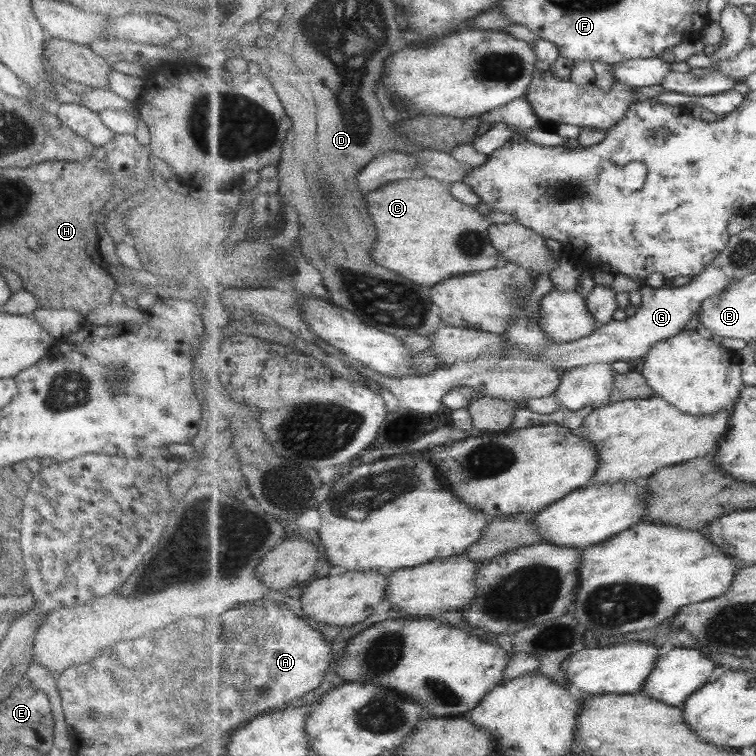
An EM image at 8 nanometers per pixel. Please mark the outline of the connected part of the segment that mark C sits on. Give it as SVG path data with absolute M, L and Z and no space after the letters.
M423 176L396 180L366 193L364 200L373 222L377 224L377 242L370 252L372 259L428 289L453 276L501 268L507 264L490 239L488 228L491 223L474 206L457 200L436 178Z

